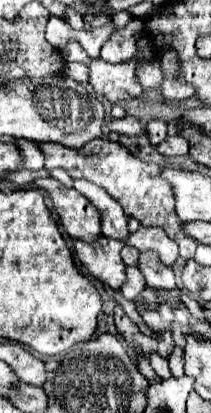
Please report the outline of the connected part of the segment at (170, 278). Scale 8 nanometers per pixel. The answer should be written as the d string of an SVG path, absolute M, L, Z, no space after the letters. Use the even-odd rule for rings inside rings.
M151 250L141 252L141 264L139 264L145 282L153 288L163 288L163 290L175 290L177 282L175 282L175 274L171 270L171 266L165 266L159 256Z

